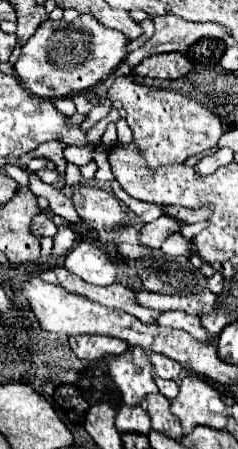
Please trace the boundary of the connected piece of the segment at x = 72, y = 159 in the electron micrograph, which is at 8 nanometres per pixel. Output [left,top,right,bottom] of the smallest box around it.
[63,147,93,165]

